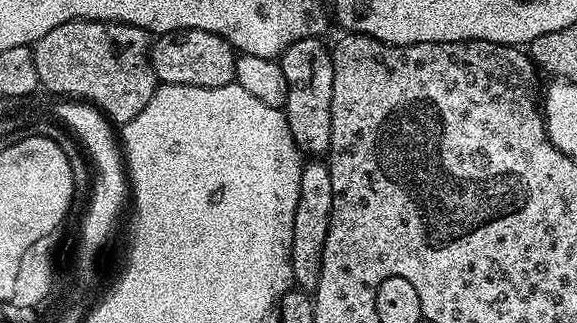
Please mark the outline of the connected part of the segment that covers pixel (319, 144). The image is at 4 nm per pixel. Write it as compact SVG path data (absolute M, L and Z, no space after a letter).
M321 38L301 39L283 51L280 62L284 78L288 81L288 101L284 108L288 129L296 141L299 151L310 157L322 157L329 152L332 137L332 81L334 80L334 60L329 46L322 44Z

